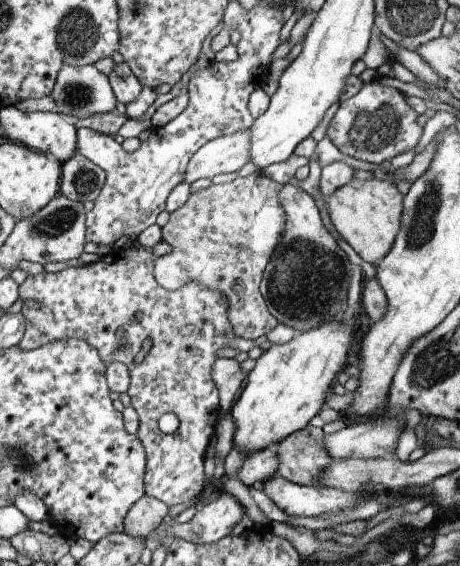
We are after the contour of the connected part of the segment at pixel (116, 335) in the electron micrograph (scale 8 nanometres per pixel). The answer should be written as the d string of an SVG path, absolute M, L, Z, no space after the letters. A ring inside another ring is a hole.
M159 242L158 245L154 246L140 246L139 248L123 248L118 250L109 249L100 253L99 261L92 264L84 264L82 267L69 267L63 270L59 270L56 273L53 272L42 272L37 275L29 275L18 285L18 297L21 297L23 301L22 311L23 317L25 318L26 324L24 329L24 336L18 344L20 348L25 350L34 350L42 345L51 343L58 339L67 339L71 336L76 338L84 339L91 347L94 347L102 360L106 365L113 362L123 362L130 373L130 384L126 391L131 397L131 405L137 411L140 421L140 428L137 433L141 443L143 443L146 453L146 466L144 473L144 490L145 494L154 497L169 507L175 504L185 503L192 500L195 496L205 491L205 479L204 472L204 461L207 456L206 449L209 445L211 438L215 436L216 424L219 421L221 414L220 409L220 397L217 391L217 386L211 377L211 367L217 359L217 351L223 347L229 347L228 343L237 336L234 333L232 323L228 320L228 301L226 297L219 291L214 290L210 287L202 286L199 282L186 283L179 290L163 290L158 285L154 276L154 263L155 260L167 254L172 250L172 247L167 242ZM165 413L174 413L179 419L179 427L172 434L165 434L157 424L159 417L165 415Z

